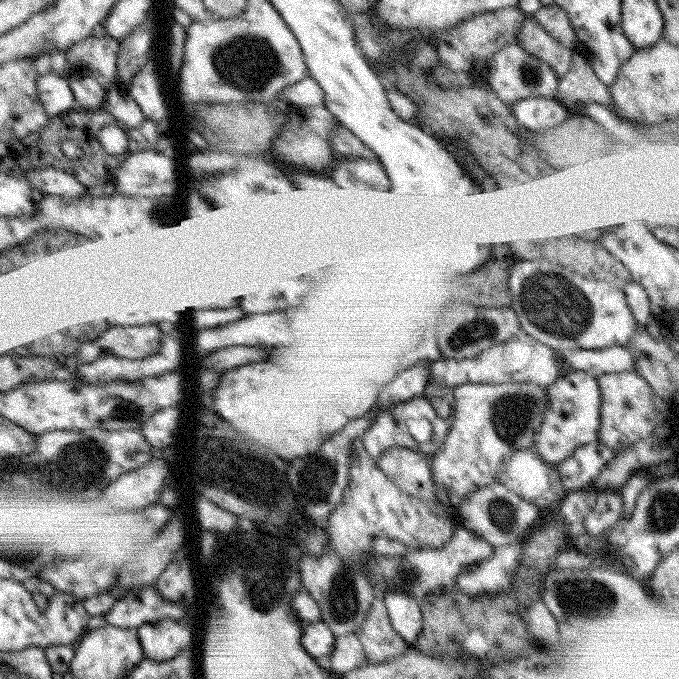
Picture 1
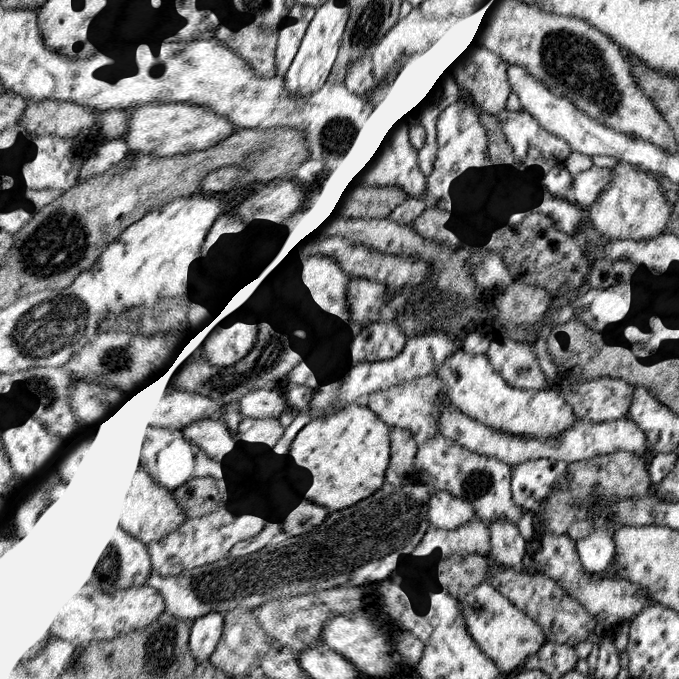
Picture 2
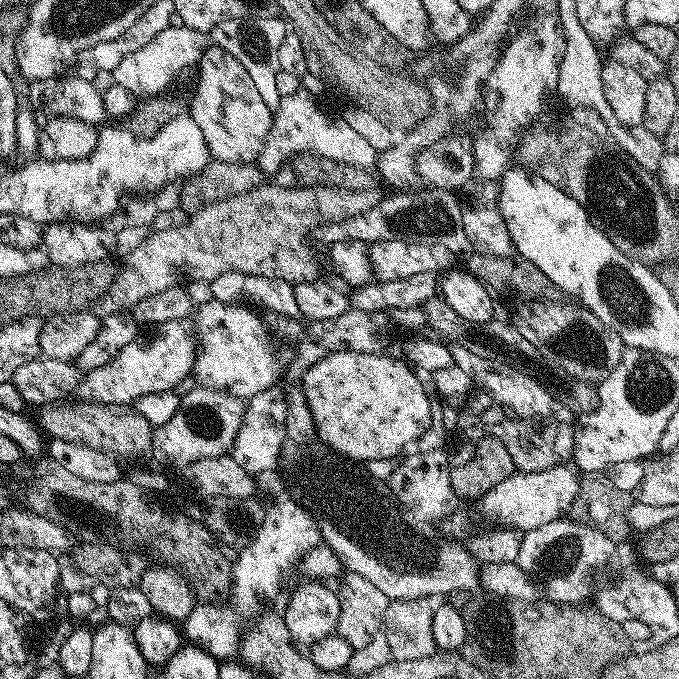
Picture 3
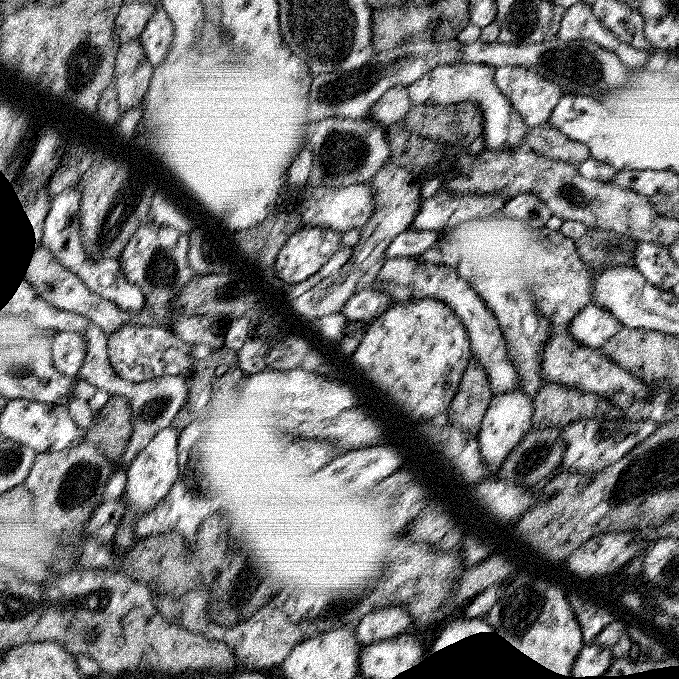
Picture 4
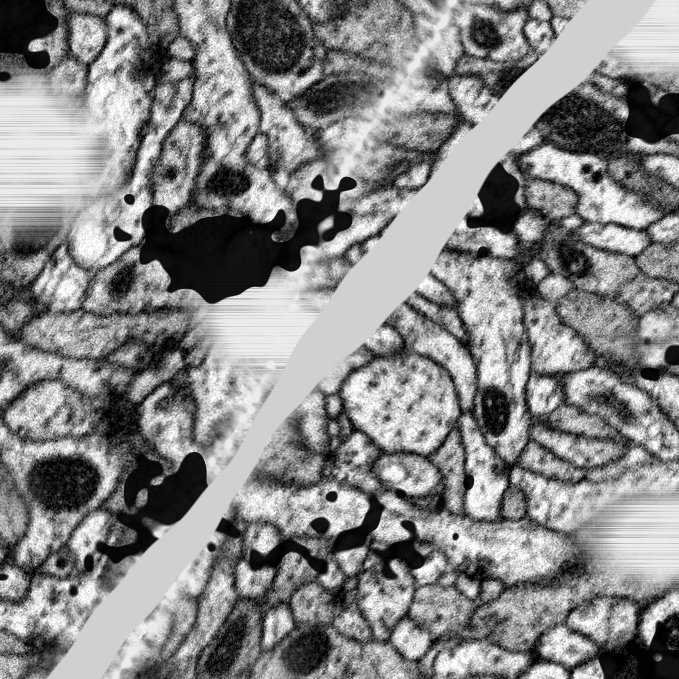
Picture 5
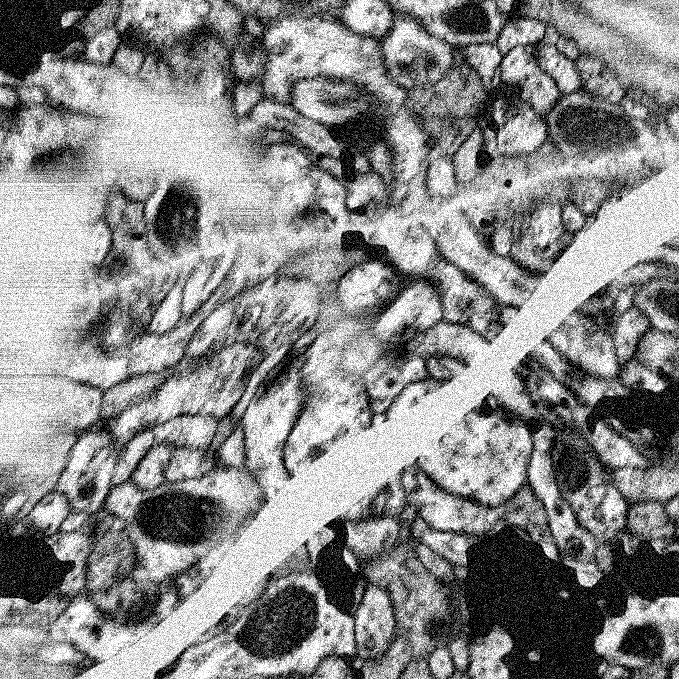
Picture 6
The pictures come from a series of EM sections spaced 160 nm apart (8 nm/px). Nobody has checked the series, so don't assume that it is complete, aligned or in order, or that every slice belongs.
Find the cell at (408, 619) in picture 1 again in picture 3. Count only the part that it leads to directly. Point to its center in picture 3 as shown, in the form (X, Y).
(447, 629)

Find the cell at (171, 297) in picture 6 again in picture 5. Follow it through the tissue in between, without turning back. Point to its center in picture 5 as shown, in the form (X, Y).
(63, 287)

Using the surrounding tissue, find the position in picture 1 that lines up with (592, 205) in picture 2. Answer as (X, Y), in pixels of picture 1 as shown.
(43, 113)

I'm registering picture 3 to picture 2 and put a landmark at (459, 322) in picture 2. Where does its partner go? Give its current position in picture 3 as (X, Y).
(224, 266)

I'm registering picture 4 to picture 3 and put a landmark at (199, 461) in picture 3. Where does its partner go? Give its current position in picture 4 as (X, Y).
(574, 387)

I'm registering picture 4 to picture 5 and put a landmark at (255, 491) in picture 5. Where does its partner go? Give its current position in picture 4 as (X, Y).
(322, 414)

